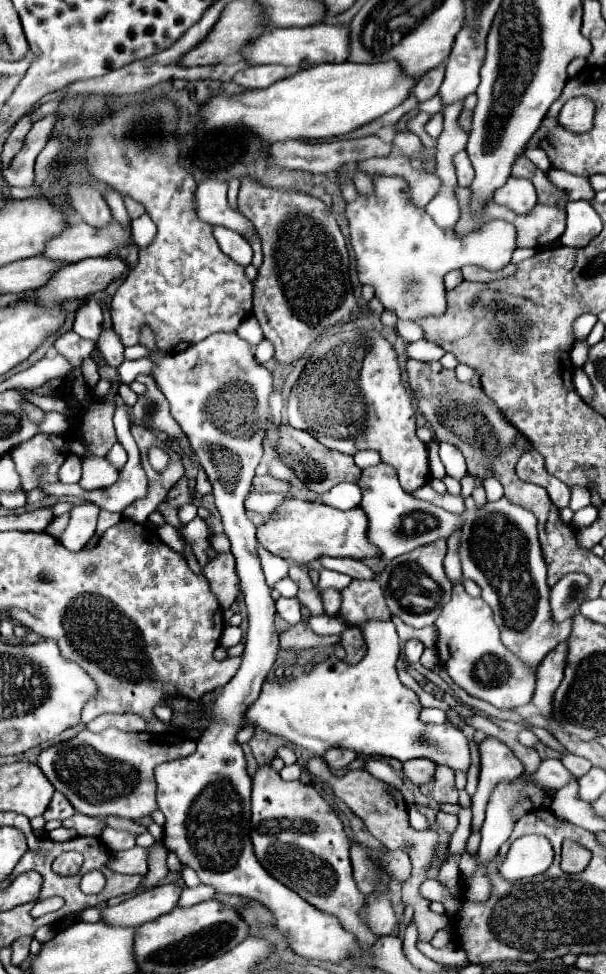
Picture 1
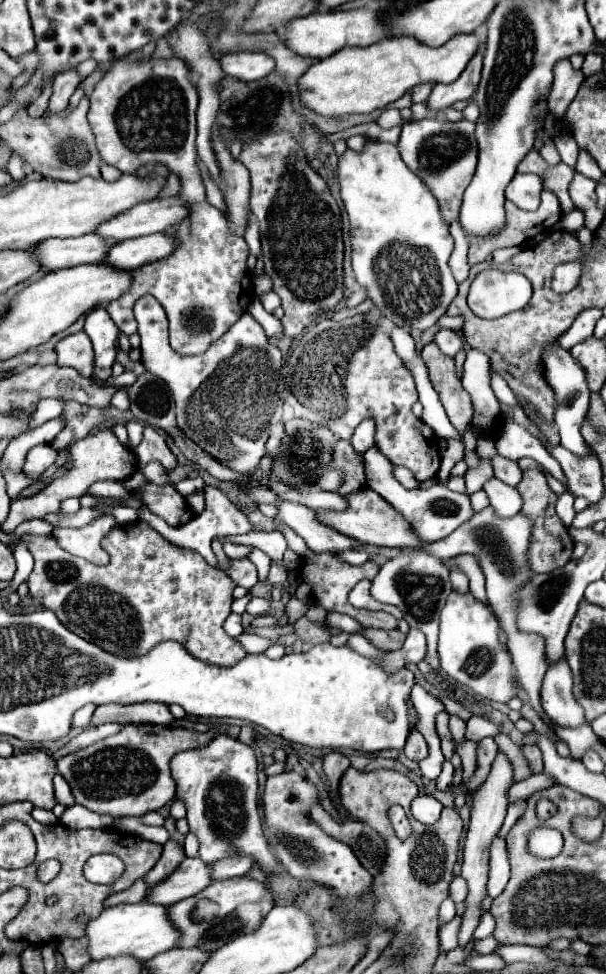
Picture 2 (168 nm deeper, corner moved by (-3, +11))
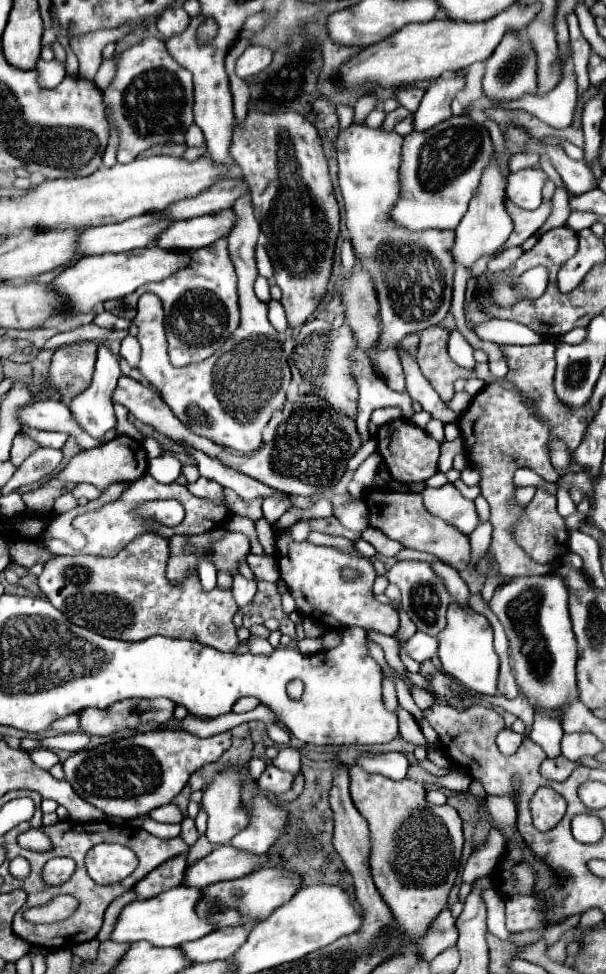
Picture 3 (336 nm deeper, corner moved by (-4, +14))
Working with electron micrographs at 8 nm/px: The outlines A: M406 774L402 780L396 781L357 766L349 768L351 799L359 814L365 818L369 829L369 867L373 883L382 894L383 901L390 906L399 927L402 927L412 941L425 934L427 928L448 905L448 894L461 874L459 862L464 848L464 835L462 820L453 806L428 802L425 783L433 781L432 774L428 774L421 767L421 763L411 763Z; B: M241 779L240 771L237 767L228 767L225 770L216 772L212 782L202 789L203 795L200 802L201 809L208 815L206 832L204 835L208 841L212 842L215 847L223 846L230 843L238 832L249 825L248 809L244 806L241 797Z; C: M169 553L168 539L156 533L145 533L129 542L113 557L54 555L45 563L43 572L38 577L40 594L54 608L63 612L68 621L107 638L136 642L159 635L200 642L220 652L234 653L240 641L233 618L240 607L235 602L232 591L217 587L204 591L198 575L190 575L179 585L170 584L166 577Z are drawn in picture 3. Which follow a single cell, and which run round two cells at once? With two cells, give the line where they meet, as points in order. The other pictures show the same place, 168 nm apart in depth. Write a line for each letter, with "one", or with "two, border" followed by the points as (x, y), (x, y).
A: one
B: one
C: one

